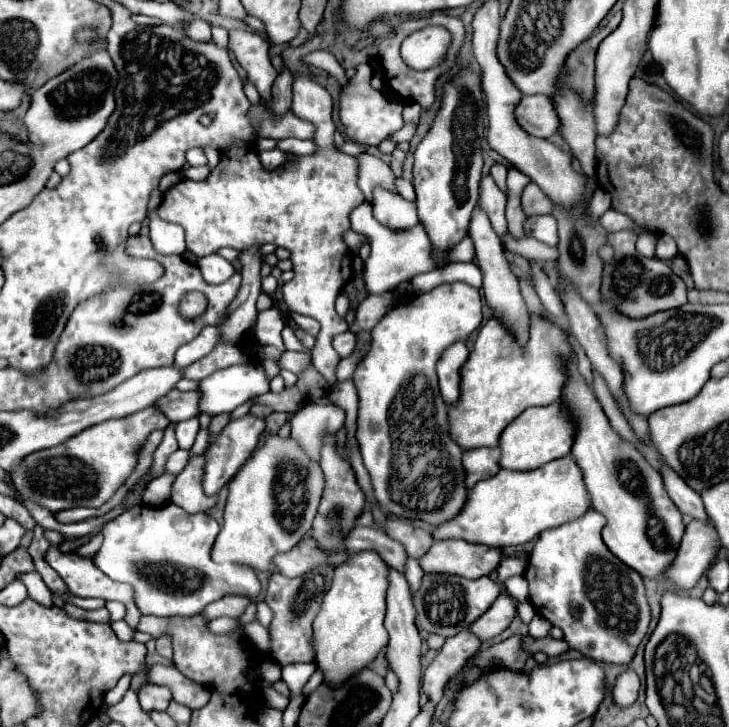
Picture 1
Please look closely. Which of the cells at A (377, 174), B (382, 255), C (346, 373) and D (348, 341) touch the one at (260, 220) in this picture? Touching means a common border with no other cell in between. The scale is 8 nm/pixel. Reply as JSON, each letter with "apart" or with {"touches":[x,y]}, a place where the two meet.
{"A":{"touches":[357,182]},"B":{"touches":[351,212]},"C":{"touches":[335,370]},"D":{"touches":[334,347]}}

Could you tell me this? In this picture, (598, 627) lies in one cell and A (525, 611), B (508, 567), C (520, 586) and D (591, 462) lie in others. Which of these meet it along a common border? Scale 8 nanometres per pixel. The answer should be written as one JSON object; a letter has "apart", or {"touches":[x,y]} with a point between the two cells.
{"A":{"touches":[532,605]},"B":{"touches":[526,566]},"C":{"touches":[528,585]},"D":{"touches":[609,549]}}

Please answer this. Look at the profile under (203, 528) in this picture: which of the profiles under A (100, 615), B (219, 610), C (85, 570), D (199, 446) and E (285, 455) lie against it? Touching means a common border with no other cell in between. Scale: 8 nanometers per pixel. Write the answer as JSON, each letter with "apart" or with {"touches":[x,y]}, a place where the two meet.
{"A":"apart","B":{"touches":[225,596]},"C":{"touches":[118,582]},"D":"apart","E":{"touches":[227,562]}}

